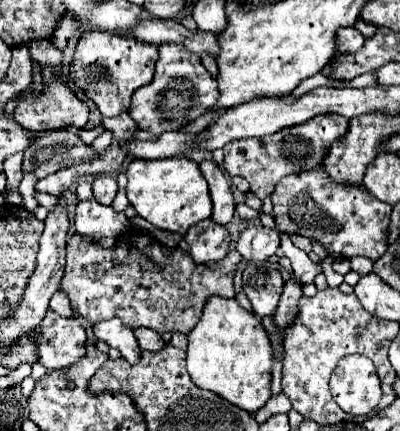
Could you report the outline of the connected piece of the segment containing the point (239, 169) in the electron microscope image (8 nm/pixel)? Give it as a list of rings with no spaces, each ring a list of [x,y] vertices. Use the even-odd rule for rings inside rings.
[[[320,114],[304,124],[282,128],[270,136],[262,138],[242,138],[232,140],[224,146],[224,170],[230,176],[240,176],[250,182],[250,192],[260,200],[268,198],[274,192],[274,186],[290,176],[314,170],[322,164],[332,142],[340,140],[350,128],[350,120],[338,114]]]

